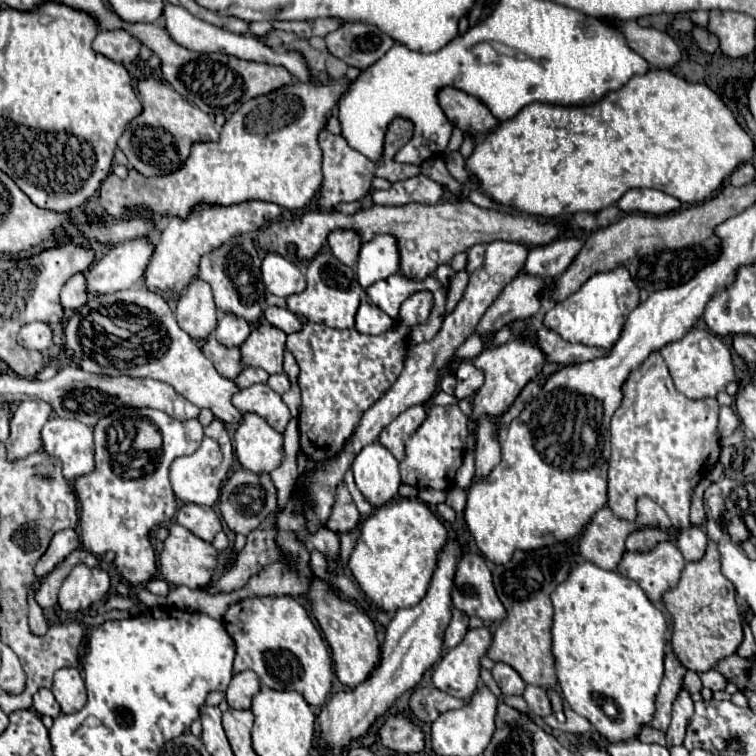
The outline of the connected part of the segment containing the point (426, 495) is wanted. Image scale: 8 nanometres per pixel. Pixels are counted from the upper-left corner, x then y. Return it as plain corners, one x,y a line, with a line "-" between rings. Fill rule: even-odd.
422,489
418,495
418,499
422,499
428,505
438,505
444,501
444,497
446,497
444,491
432,491
432,489

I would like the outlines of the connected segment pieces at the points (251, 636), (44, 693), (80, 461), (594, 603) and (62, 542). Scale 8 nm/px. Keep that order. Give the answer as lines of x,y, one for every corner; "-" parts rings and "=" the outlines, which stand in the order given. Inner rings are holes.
252,597
252,599
244,599
244,601
240,601
240,603
236,603
236,605
232,605
232,607
228,609
228,613
224,615
224,627
226,627
226,631
230,633
230,637
232,637
234,643
236,643
234,673
240,673
240,671
250,669
250,671
254,671
254,673
260,677
262,685
266,685
266,687
270,687
270,689
276,689
276,691
298,691
298,693
306,699
306,703
308,703
310,707
320,707
320,705
326,701
326,695
328,695
328,691
330,691
330,687
332,687
332,659
330,659
330,653
328,653
328,647
326,647
322,635
318,633
316,625
312,623
306,607
304,607
302,603
298,603
294,597
=
38,689
36,691
36,695
34,695
34,709
40,715
50,715
50,717
58,717
62,713
60,705
54,699
54,695
52,695
50,689
=
52,417
42,429
44,451
62,461
68,481
94,471
94,433
80,421
=
594,563
576,565
570,577
552,591
550,599
554,605
552,655
564,699
610,743
636,739
640,729
654,717
654,697
658,695
658,687
664,675
664,647
668,635
664,613
644,595
636,581
622,577
616,571
600,569
-
602,699
612,699
618,705
620,717
616,721
606,717
602,711
=
64,529
64,531
58,531
54,537
52,537
52,543
48,547
48,551
42,555
42,559
38,561
36,565
36,575
38,577
44,577
48,575
58,563
62,563
74,549
80,547
80,539
76,535
74,529

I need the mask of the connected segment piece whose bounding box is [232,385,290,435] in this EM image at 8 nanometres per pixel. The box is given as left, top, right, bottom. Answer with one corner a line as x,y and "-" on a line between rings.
250,385
232,397
232,405
242,413
256,413
272,429
278,429
278,433
284,435
284,429
290,421
290,411
284,405
282,397
274,393
268,385

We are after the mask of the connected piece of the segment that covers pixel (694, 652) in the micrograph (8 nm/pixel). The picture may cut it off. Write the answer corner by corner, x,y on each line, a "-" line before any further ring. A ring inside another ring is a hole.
708,543
706,555
700,561
686,563
680,583
666,591
662,601
670,615
670,645
686,669
696,673
708,671
716,661
736,653
740,647
742,621
736,603
736,589
720,571
720,555
716,543

